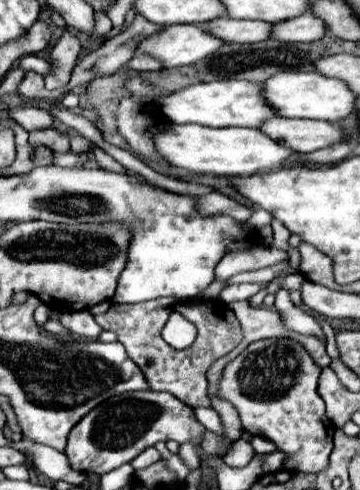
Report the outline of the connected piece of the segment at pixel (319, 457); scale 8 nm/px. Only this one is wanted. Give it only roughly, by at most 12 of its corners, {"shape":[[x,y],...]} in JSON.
{"shape":[[293,339],[233,359],[219,395],[287,469],[329,467],[321,367]]}

